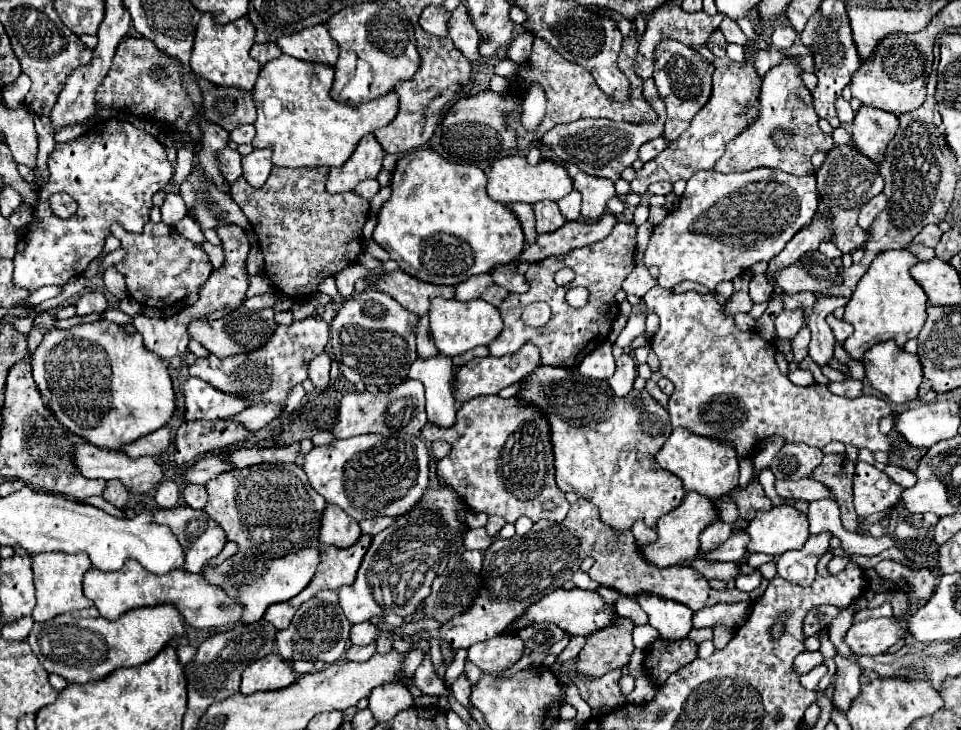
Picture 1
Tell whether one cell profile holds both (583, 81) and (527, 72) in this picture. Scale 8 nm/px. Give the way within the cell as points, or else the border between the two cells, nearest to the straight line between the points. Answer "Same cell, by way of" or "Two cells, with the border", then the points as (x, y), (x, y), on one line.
Same cell, by way of (555, 75)

